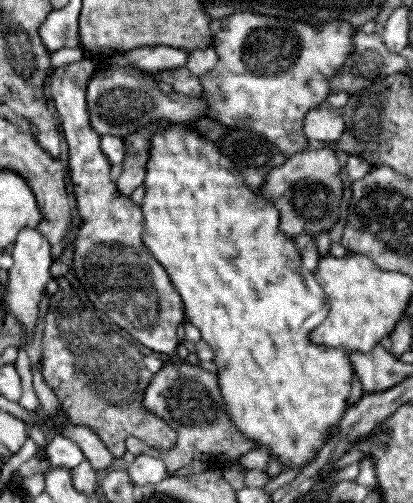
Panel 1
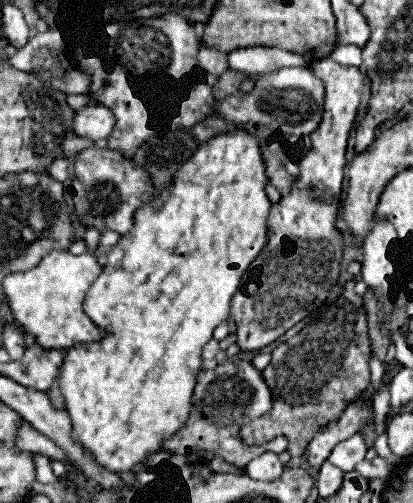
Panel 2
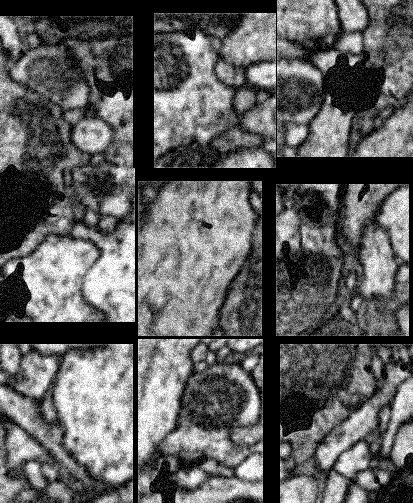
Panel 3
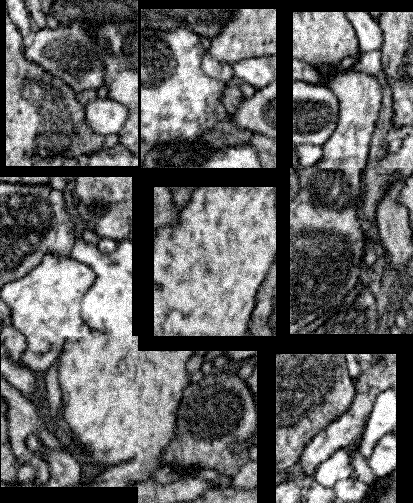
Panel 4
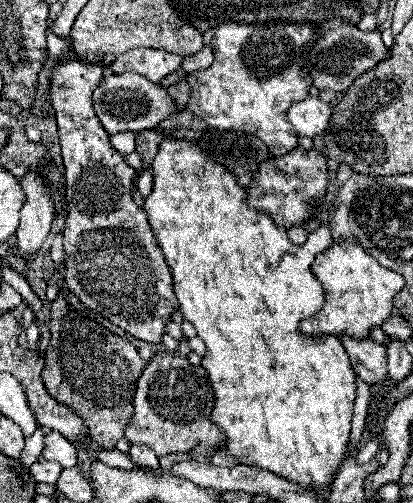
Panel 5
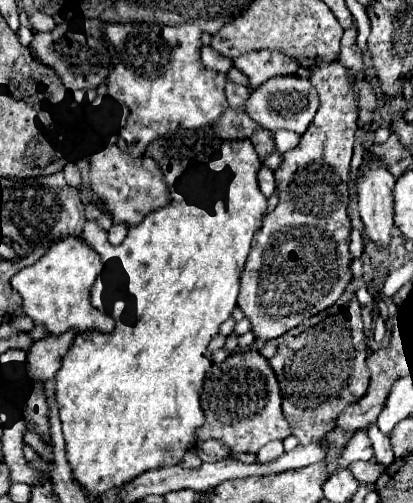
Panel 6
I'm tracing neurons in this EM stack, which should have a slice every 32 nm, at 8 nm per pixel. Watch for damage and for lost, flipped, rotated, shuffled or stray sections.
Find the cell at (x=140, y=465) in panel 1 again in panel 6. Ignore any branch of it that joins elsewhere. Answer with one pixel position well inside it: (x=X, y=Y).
(x=271, y=452)

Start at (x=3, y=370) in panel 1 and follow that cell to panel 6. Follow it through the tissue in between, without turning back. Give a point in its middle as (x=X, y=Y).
(x=404, y=397)

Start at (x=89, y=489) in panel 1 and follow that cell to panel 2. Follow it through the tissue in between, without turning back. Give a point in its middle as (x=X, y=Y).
(x=330, y=481)

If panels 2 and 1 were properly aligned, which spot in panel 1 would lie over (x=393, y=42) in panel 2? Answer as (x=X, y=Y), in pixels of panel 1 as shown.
(x=19, y=42)

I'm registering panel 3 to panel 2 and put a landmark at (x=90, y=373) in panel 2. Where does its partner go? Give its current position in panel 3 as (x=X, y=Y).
(x=85, y=382)

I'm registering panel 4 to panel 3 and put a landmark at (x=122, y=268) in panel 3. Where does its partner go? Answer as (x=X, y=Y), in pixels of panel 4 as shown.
(x=119, y=291)

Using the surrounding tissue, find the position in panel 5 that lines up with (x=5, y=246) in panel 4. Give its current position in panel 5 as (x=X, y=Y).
(x=401, y=237)

